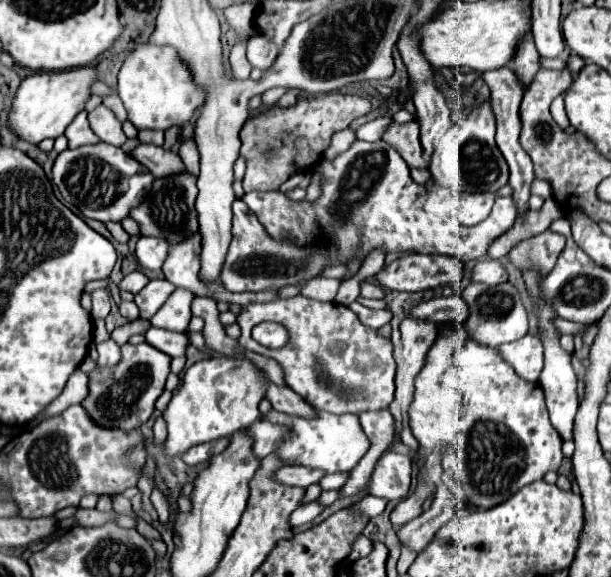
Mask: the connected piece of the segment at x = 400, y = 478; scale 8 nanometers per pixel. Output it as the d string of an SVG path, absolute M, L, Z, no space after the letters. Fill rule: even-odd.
M388 451L376 463L376 471L372 473L370 493L376 497L386 497L390 501L392 499L398 501L408 495L410 475L412 475L410 457Z

